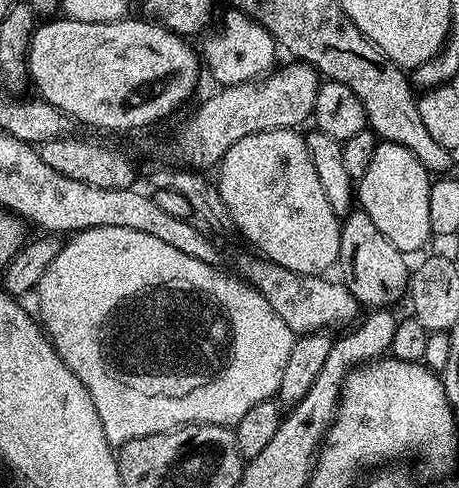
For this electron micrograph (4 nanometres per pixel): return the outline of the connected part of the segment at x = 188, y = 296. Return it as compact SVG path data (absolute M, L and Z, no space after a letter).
M132 230L126 232L112 232L112 240L120 240L120 252L124 252L124 256L120 256L120 260L100 260L100 252L96 252L96 264L92 264L92 260L88 260L88 264L84 264L84 244L88 244L88 240L80 240L77 235L73 235L69 239L69 244L65 243L55 262L51 263L43 274L38 285L38 293L40 292L40 316L38 312L38 320L42 325L47 337L52 342L52 347L56 349L56 353L62 358L62 362L66 362L66 366L70 371L79 378L82 386L86 386L86 390L90 394L90 398L94 398L94 410L98 410L98 418L102 422L102 430L106 434L108 443L113 446L123 446L128 440L134 438L142 438L150 434L158 434L159 432L170 432L174 428L182 428L190 424L215 424L217 426L234 426L243 416L250 410L254 410L254 406L258 406L258 402L275 397L278 390L278 382L282 382L282 370L286 370L286 362L290 359L290 350L294 334L290 330L290 326L286 326L286 322L282 322L282 318L278 318L278 314L274 314L274 310L270 308L266 302L266 298L262 298L255 288L241 282L235 275L227 276L224 272L219 272L219 267L202 262L198 258L190 258L190 254L182 254L182 250L174 250L174 246L166 246L166 242L154 238L150 234L144 236L132 236Z

